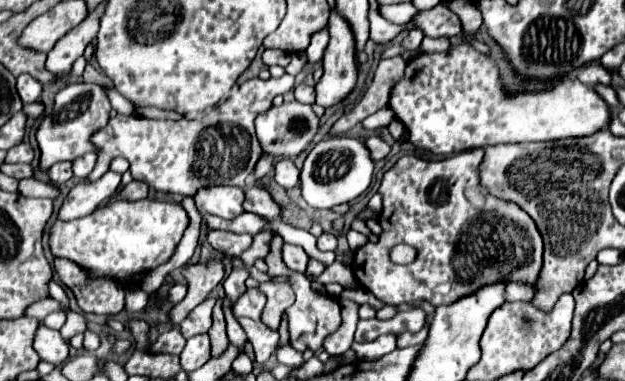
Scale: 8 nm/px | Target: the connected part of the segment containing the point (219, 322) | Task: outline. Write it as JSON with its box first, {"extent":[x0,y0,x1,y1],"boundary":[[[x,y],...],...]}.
{"extent":[210,298,228,356],"boundary":[[[218,298],[214,306],[214,324],[210,328],[210,344],[212,344],[212,356],[220,356],[228,348],[228,336],[226,336],[226,320],[222,312],[222,300]]]}

